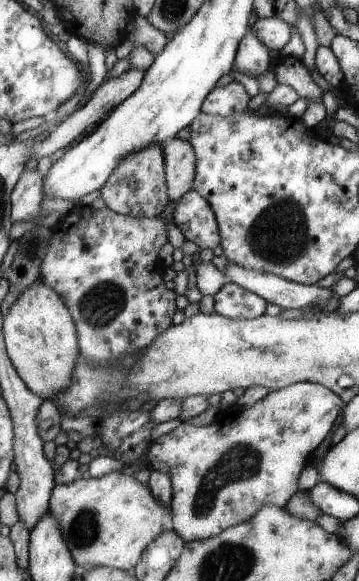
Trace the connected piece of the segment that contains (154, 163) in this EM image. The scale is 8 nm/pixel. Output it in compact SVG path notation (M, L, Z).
M158 143L129 155L107 179L106 185L99 189L101 199L108 208L119 214L132 215L135 218L160 216L169 202L164 162L163 145Z

